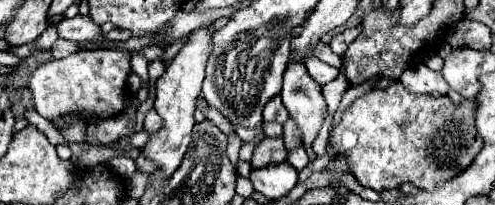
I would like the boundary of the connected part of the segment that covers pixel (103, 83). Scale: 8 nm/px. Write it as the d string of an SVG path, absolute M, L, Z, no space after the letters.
M97 49L97 51L77 51L65 59L51 59L41 63L31 79L29 91L33 95L35 111L41 117L53 121L71 113L77 115L95 115L95 117L113 117L119 115L125 107L129 95L127 75L131 73L131 55L125 51Z

